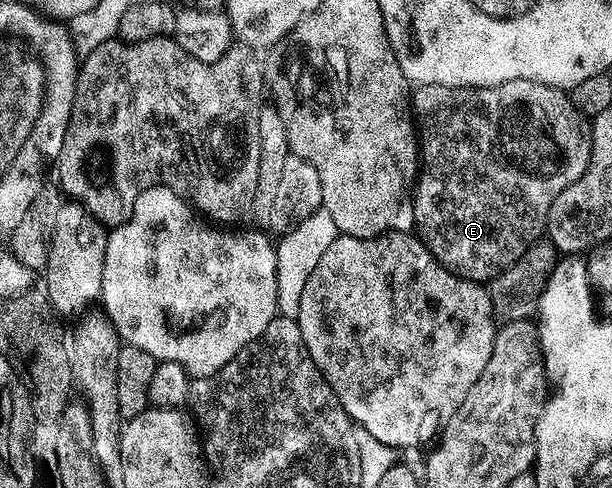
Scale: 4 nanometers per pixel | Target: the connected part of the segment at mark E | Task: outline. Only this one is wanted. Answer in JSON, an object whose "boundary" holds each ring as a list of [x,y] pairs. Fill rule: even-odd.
{"boundary":[[[511,80],[489,88],[451,88],[441,84],[421,84],[411,93],[410,107],[415,113],[414,120],[419,125],[418,136],[423,144],[422,167],[414,181],[414,191],[410,196],[415,235],[419,236],[429,254],[455,276],[477,282],[490,282],[499,272],[506,271],[514,262],[518,262],[524,251],[545,235],[554,198],[558,198],[558,194],[562,194],[562,190],[566,190],[570,182],[578,182],[578,178],[582,178],[590,162],[592,149],[592,133],[586,127],[585,117],[574,107],[572,97],[565,89],[533,80]]]}

